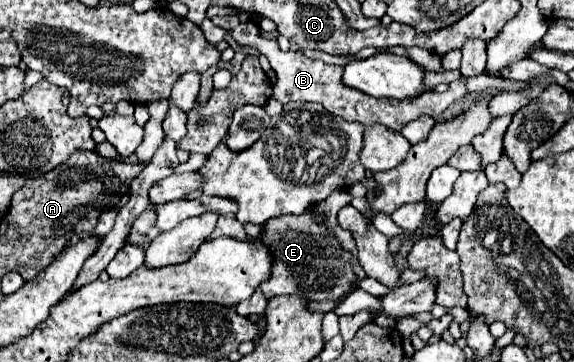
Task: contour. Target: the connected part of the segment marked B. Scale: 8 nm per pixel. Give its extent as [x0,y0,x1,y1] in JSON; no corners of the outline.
[232,21,468,131]

